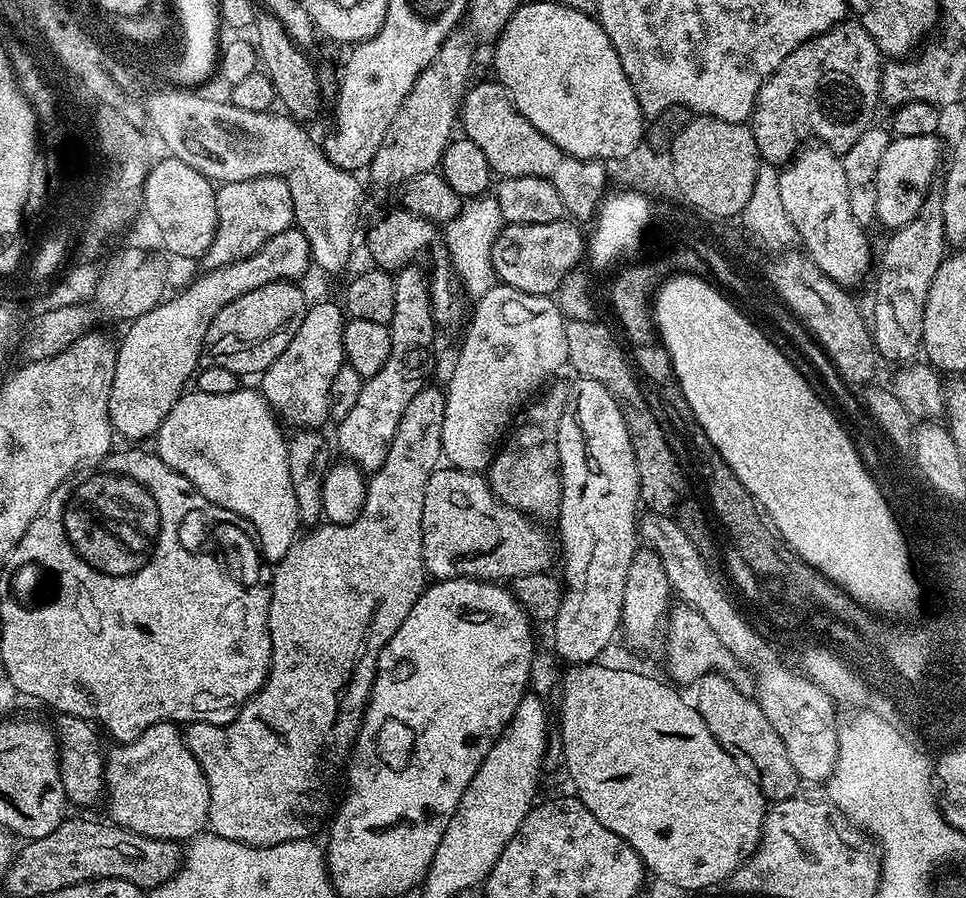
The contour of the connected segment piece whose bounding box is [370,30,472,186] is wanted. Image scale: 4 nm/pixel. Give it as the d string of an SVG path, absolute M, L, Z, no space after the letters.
M456 30L444 39L438 54L434 54L422 74L418 74L410 94L406 94L394 122L390 122L390 130L386 130L386 138L382 138L382 146L378 146L378 154L372 159L370 173L374 183L397 186L415 175L431 172L439 165L445 146L453 139L452 126L457 125L458 109L472 72L469 37L461 32Z

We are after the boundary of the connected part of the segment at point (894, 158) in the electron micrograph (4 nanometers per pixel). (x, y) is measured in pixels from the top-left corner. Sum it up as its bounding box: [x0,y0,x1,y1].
[876,135,940,230]

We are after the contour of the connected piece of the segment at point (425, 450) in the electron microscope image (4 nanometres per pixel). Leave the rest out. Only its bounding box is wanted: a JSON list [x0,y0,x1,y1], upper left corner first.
[186,386,446,848]

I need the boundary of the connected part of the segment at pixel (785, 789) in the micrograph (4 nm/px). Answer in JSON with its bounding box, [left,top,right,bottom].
[695,674,802,801]

